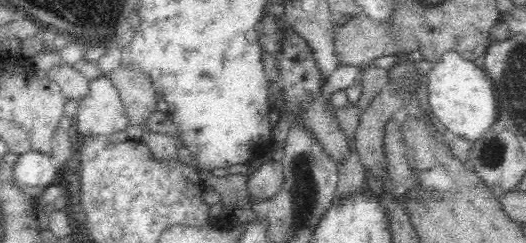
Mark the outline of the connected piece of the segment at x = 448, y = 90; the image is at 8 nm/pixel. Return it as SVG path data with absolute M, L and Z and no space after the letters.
M457 49L443 52L427 72L430 111L446 127L449 136L458 135L473 141L483 135L498 119L492 81L483 67L467 61Z

